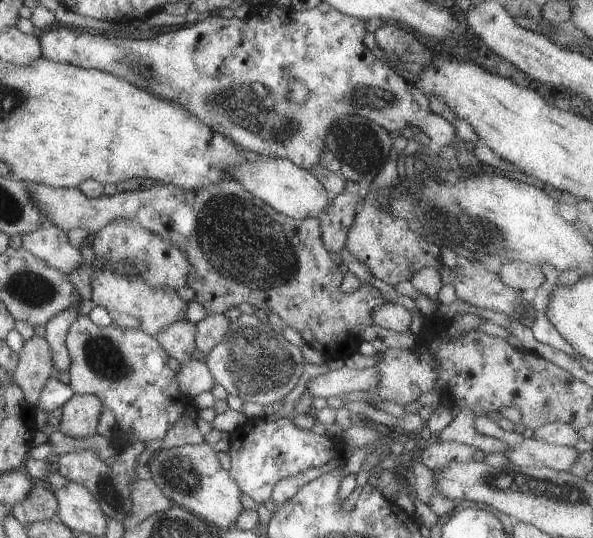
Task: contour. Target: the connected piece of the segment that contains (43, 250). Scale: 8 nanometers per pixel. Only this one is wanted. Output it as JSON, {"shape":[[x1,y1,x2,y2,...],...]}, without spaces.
{"shape":[[46,224,39,231,25,233,21,236,21,249,26,249,37,260,50,268,72,273,79,264,79,250,66,238,66,231]]}

